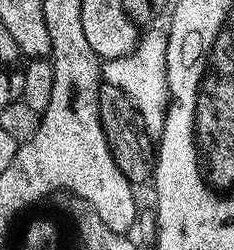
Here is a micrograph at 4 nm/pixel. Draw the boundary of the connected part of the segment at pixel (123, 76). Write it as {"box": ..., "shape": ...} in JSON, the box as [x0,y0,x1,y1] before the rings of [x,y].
{"box":[102,27,170,139],"shape":[[[152,27],[141,32],[136,47],[131,53],[113,61],[104,61],[102,77],[107,84],[122,87],[122,91],[126,91],[126,95],[130,95],[134,107],[138,107],[138,115],[142,115],[142,123],[146,123],[146,131],[154,139],[159,139],[170,102],[168,99],[168,76],[166,75],[168,35],[163,28],[156,28]]]}

